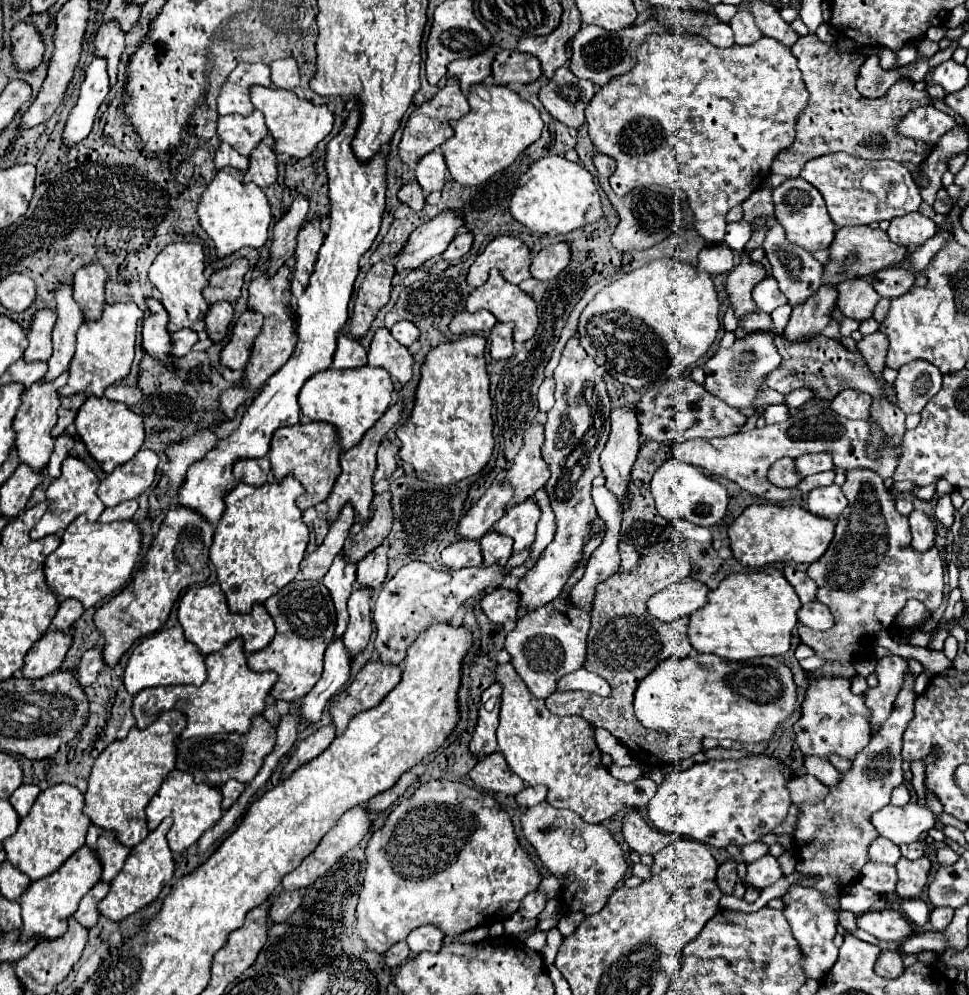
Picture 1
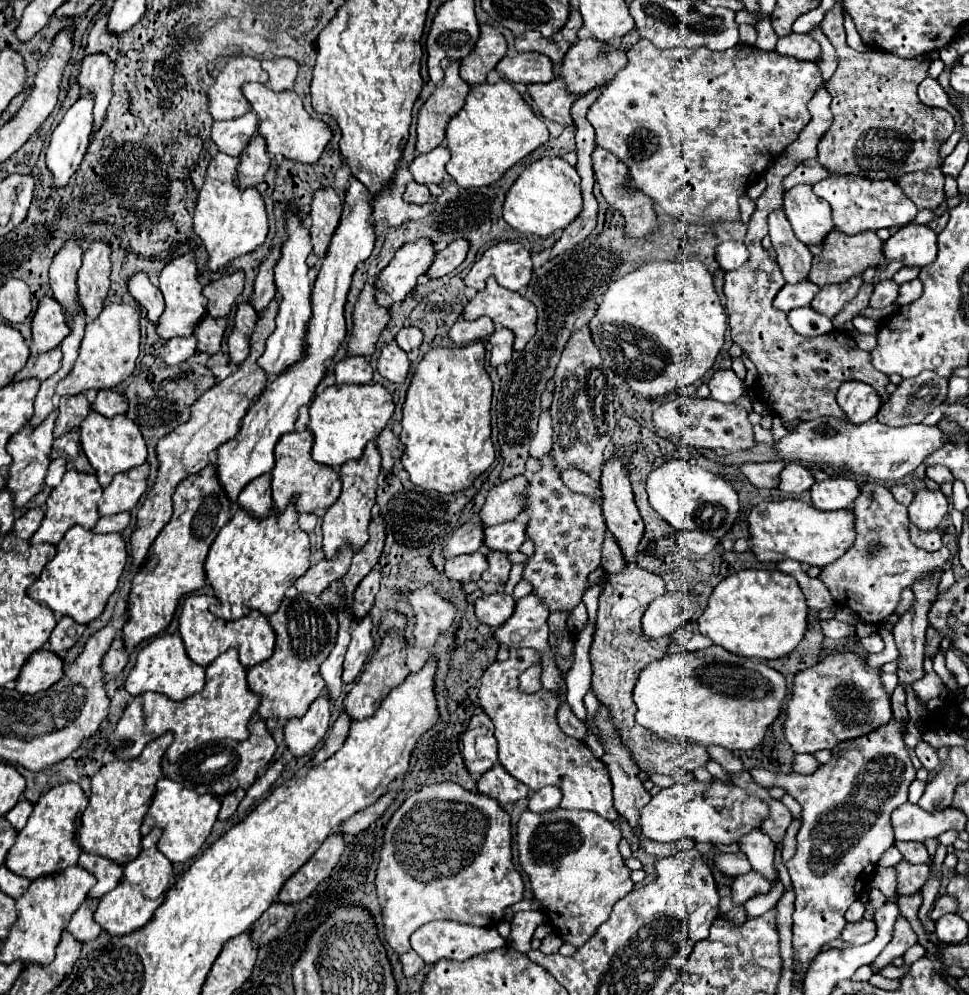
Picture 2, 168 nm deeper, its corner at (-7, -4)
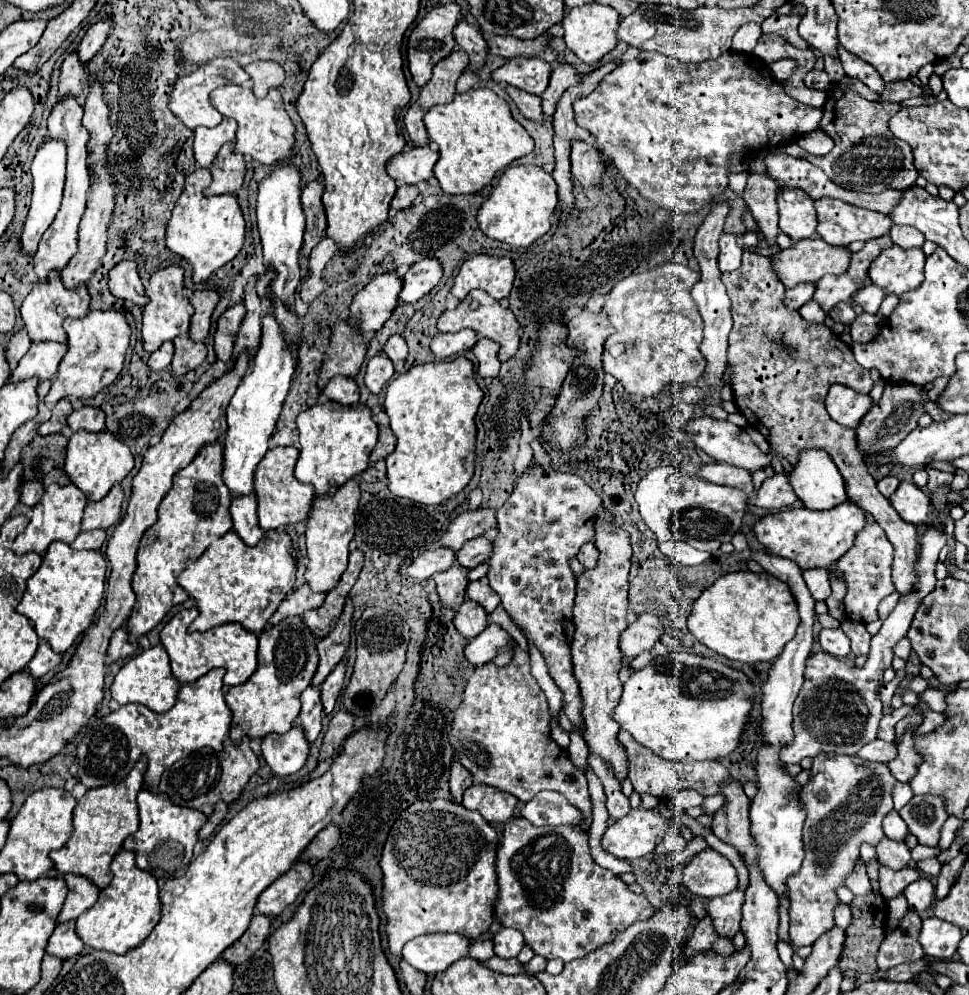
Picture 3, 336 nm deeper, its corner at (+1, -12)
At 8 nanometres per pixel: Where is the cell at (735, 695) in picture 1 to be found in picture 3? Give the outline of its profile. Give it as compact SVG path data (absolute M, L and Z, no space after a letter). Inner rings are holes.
M668 653L664 657L654 657L646 667L634 671L626 679L624 693L614 707L614 721L620 725L620 729L628 731L636 743L644 745L662 759L674 763L694 763L706 759L714 761L730 755L738 747L740 735L752 709L752 699L754 687L742 671L690 653Z

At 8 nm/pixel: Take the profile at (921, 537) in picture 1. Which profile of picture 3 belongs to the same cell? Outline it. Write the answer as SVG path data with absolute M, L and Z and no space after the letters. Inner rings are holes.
M902 481L898 485L898 489L892 493L890 503L898 515L912 525L924 525L930 521L932 507L928 503L928 495L910 481Z

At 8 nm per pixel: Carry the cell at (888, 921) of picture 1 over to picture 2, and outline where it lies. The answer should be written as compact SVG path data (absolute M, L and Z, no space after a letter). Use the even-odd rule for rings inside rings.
M862 919L858 923L848 923L842 931L842 939L852 945L862 945L872 941L874 933L876 933L876 923L870 919Z

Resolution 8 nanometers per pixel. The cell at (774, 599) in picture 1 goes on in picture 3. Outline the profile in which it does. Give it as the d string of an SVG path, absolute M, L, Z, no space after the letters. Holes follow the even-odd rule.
M736 571L718 577L702 591L688 617L688 629L700 643L740 663L776 659L784 643L796 635L798 623L798 605L786 583L768 573L752 571Z

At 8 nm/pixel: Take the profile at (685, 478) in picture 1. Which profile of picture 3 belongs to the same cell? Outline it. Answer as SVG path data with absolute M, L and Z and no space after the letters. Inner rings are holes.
M656 467L650 473L646 473L636 489L636 503L640 509L640 515L644 519L644 523L648 525L648 529L656 535L658 541L684 541L688 545L692 545L694 549L700 551L718 551L722 543L730 541L732 535L740 529L742 525L742 517L746 513L746 505L748 505L750 495L746 495L740 489L734 487L726 487L726 485L712 485L700 477L688 477L688 475L680 475L674 467Z

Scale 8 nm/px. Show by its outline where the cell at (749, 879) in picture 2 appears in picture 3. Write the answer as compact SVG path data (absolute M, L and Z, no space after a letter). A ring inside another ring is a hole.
M734 889L730 895L708 901L706 915L712 919L716 935L732 939L738 933L742 905L744 905L744 893L740 889Z

